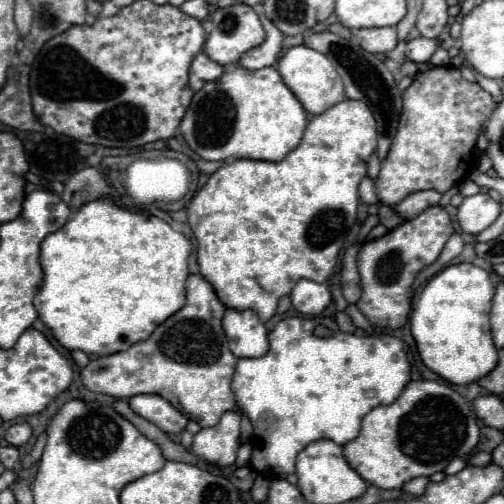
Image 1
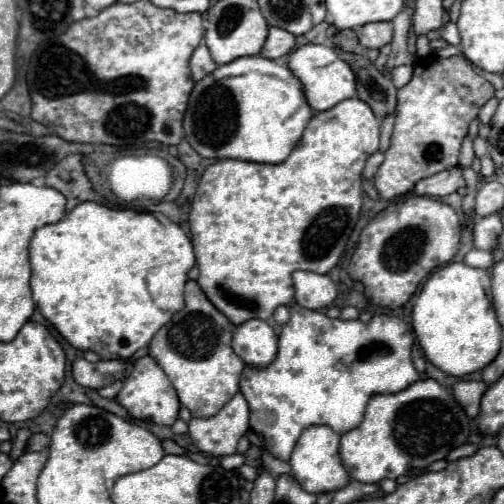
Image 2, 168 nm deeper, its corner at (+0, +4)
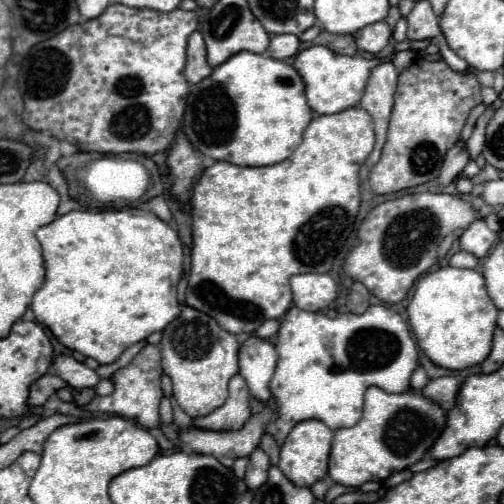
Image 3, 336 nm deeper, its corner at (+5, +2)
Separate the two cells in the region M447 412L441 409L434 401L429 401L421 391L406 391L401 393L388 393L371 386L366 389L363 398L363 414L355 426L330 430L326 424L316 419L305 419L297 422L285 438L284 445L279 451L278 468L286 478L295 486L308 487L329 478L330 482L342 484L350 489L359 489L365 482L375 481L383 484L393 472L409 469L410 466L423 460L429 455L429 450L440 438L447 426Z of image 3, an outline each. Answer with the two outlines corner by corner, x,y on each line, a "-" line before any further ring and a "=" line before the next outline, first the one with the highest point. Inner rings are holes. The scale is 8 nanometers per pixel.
371,386
366,389
363,398
363,414
355,426
334,431
329,455
328,475
332,483
342,484
350,489
359,489
365,482
375,481
383,484
393,472
409,469
410,466
429,455
429,450
440,438
447,426
447,412
434,401
429,401
421,391
388,393
=
305,419
302,422
297,422
292,431
289,431
284,445
280,448
278,468
290,482
295,483
295,486
310,488
316,482
327,478
333,438
334,431
320,420

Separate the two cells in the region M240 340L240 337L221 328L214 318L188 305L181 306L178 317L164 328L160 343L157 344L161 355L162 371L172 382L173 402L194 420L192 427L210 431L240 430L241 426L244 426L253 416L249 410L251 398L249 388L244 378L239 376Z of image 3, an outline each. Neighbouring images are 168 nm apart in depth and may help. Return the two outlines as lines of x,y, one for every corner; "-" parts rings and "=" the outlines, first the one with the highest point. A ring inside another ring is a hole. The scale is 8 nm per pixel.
188,305
181,306
178,317
164,328
157,344
162,371
172,382
173,402
192,419
206,416
226,402
230,380
239,375
240,340
221,328
214,318
=
235,375
229,383
226,402
201,418
194,418
192,427
210,431
240,430
252,417
249,410
251,394
242,376

